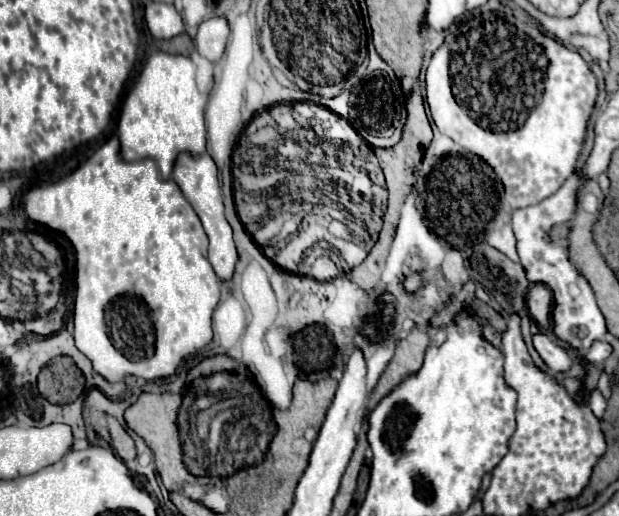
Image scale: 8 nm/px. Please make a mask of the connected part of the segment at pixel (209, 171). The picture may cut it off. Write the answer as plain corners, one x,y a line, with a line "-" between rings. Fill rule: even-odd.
181,152
177,156
177,160
175,160
171,176
177,182
177,186
181,188
181,192
185,194
187,202
197,212
197,216
201,218
201,224
203,224
205,234
209,238
209,262
213,264
215,272
221,276
221,280
231,278
233,276
233,268
237,264
237,248
235,248
235,242
233,242
233,230
231,230
231,226
229,226
229,222
225,220
225,214
223,214
223,198
221,198
221,188
219,188
219,174
217,174
217,166
215,166
213,158
207,152
201,154
201,156
193,156
189,152

